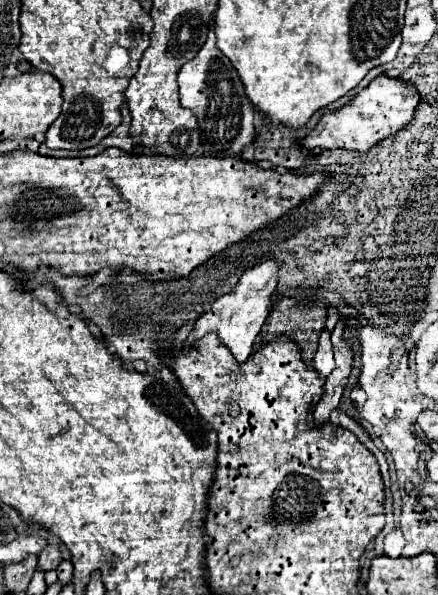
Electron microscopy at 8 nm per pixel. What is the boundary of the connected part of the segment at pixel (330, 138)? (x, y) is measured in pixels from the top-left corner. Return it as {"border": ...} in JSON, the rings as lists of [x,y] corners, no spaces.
{"border":[[[378,76],[340,110],[322,114],[316,128],[306,138],[300,140],[300,146],[306,150],[344,148],[344,150],[368,152],[376,142],[388,138],[390,134],[396,134],[402,126],[408,124],[408,120],[414,116],[418,100],[420,100],[418,90],[410,82],[404,82],[400,78]]]}

